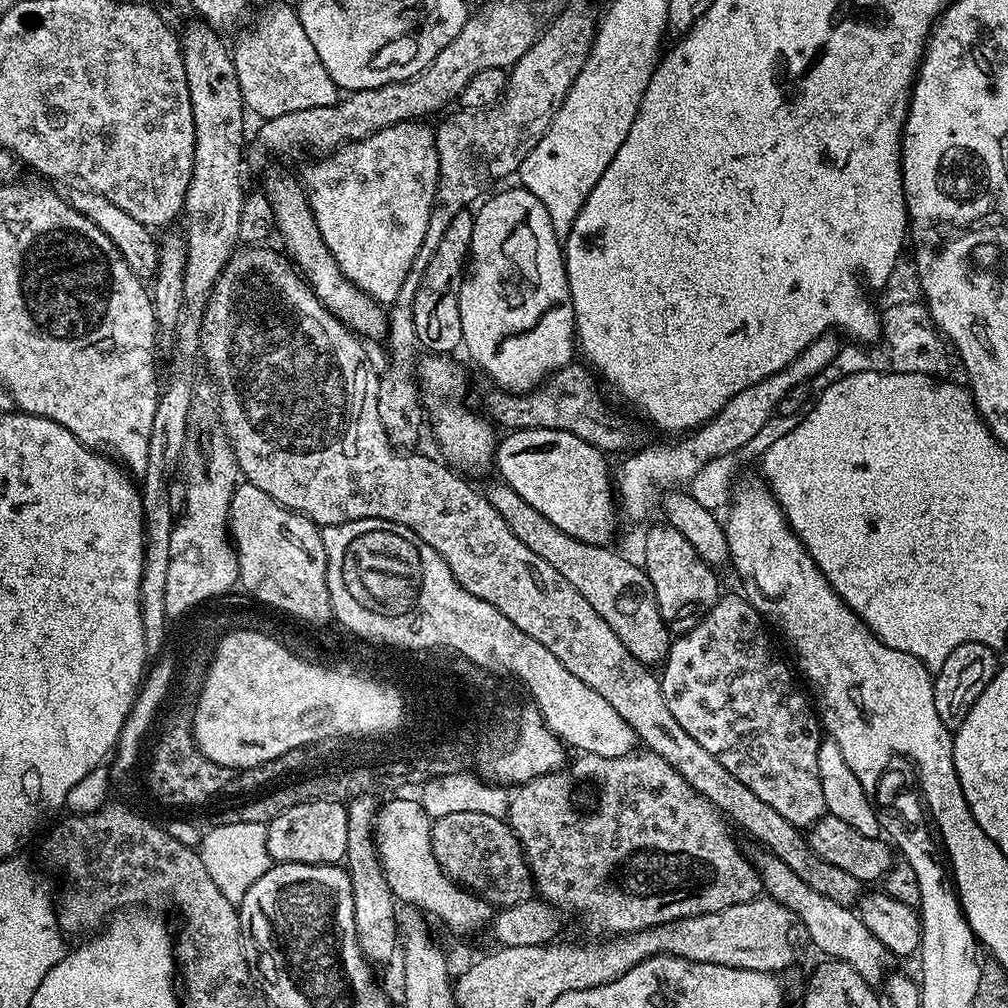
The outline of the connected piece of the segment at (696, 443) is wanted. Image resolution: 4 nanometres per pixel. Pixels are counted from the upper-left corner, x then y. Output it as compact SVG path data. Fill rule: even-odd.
M829 334L819 336L790 366L778 370L770 378L734 394L726 402L726 406L708 421L701 424L691 434L685 435L677 444L652 444L649 448L644 448L641 452L633 451L623 457L624 464L616 469L614 474L614 484L616 496L621 511L632 520L638 522L644 519L656 506L658 506L663 491L677 486L689 485L692 478L702 470L704 464L719 461L721 458L728 458L731 452L736 452L739 448L744 448L764 427L768 424L768 419L777 415L782 398L794 390L794 386L806 384L812 381L820 371L825 370L830 365L842 347L842 340L839 335Z

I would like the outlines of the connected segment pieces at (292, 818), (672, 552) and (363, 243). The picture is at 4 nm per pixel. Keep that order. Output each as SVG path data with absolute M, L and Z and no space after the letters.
M336 801L304 802L268 823L266 850L277 864L337 864L346 856L348 809Z
M667 522L659 523L644 536L642 567L654 586L654 594L658 598L658 610L665 622L669 626L676 626L679 620L695 621L705 612L710 611L722 595L720 580L716 577L717 569L713 565L707 564L698 554L698 550L694 550L694 546L690 546L690 542L686 542L686 538L682 538L682 534L676 528L670 527Z
M406 120L404 121L404 123L395 124L394 126L390 126L386 130L378 130L376 133L373 134L373 136L367 136L367 138L365 138L364 140L354 140L350 144L341 144L335 152L325 155L323 158L313 159L316 161L314 161L313 164L305 170L304 176L302 175L302 183L306 189L308 205L312 207L312 213L314 214L314 218L318 222L318 230L322 234L322 242L330 250L330 254L334 254L334 258L338 262L338 266L342 270L344 276L346 278L350 278L350 282L354 282L354 286L358 286L362 291L364 291L366 295L371 296L372 299L381 306L390 306L398 298L398 290L402 290L402 282L406 282L406 274L410 274L410 266L414 262L414 258L416 257L416 255L418 254L418 250L422 246L422 238L426 238L426 226L430 226L430 210L434 206L434 194L436 193L436 187L438 186L438 162L440 161L440 159L438 158L436 133L431 127L427 128L427 126L424 124L427 123L417 122L414 120Z

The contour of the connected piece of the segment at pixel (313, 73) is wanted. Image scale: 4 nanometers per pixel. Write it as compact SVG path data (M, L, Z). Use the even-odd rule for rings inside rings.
M272 4L256 20L256 25L249 32L244 32L231 45L234 70L238 74L238 86L242 90L244 107L249 113L260 116L261 121L278 118L282 114L291 114L298 110L310 110L318 106L335 104L340 98L340 89L330 78L323 66L318 52L302 30L300 13L288 4Z

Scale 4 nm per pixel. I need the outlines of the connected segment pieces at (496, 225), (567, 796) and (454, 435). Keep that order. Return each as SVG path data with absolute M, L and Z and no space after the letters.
M515 187L490 197L488 201L485 199L475 209L472 218L474 234L458 294L458 310L462 318L463 347L468 348L473 362L496 383L493 385L497 389L519 394L543 384L553 372L573 359L576 315L564 269L561 237L556 235L550 214L546 214L546 206L542 206L530 190Z
M640 750L622 758L598 758L598 754L580 754L575 758L577 760L573 764L572 761L565 763L559 772L539 776L523 785L513 795L506 819L512 825L516 837L520 839L524 855L528 857L528 867L532 869L535 891L555 908L565 913L577 912L585 930L592 935L589 937L600 938L605 934L637 932L682 918L714 914L726 910L726 906L738 906L742 902L750 902L761 891L762 885L757 869L753 861L749 857L748 861L744 857L743 850L736 845L736 840L728 829L729 821L725 819L720 809L688 784L686 778L670 762L666 762L666 758L647 750Z
M428 354L419 361L418 387L422 403L431 420L430 428L436 431L436 440L440 443L439 455L456 470L484 468L493 463L498 443L497 429L483 415L475 416L464 405L468 396L468 380L452 359L448 354Z

